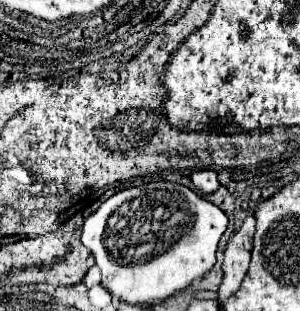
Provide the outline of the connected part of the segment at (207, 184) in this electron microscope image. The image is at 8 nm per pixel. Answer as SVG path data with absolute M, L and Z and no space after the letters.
M212 169L194 171L194 173L190 175L190 179L192 179L192 183L196 185L196 189L202 191L202 193L214 193L214 191L220 187L218 175L216 175L216 171L212 171Z

